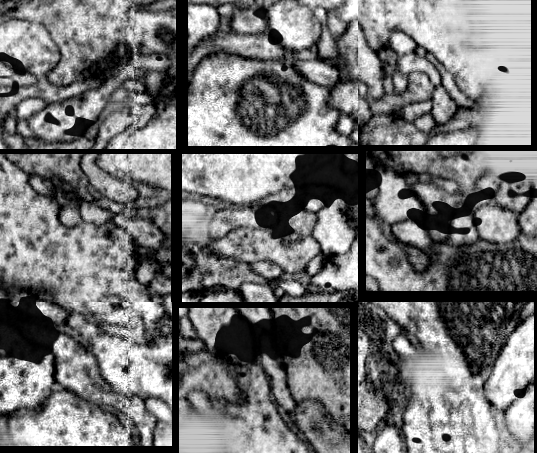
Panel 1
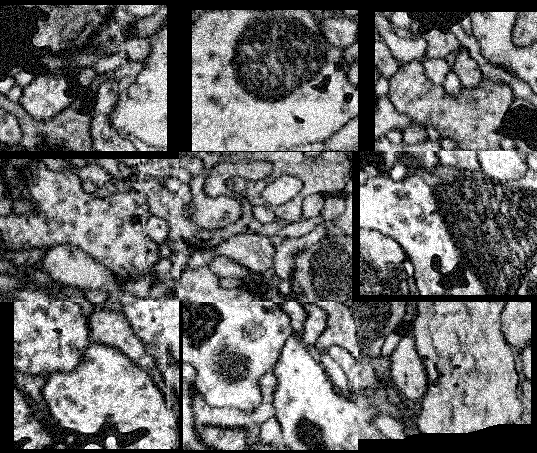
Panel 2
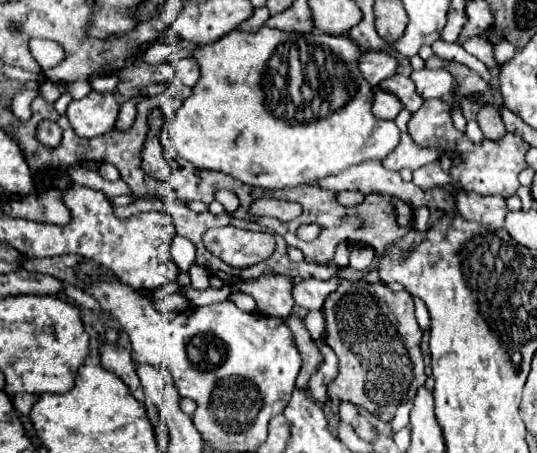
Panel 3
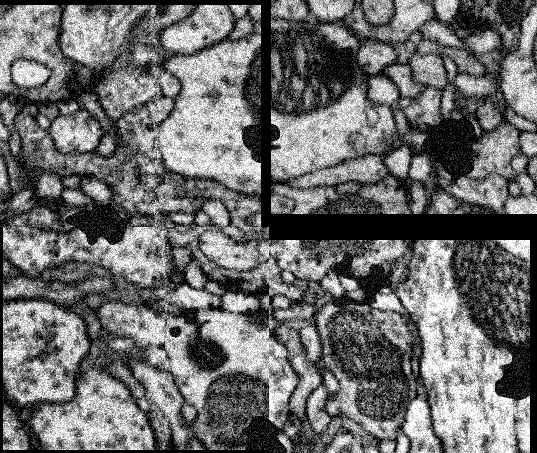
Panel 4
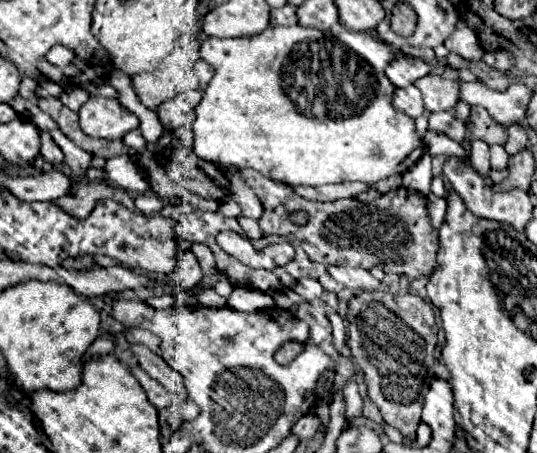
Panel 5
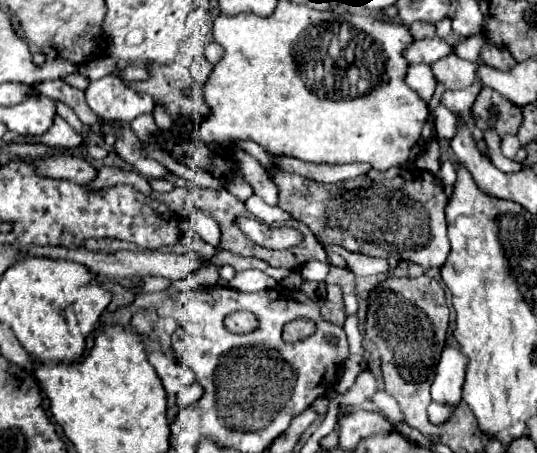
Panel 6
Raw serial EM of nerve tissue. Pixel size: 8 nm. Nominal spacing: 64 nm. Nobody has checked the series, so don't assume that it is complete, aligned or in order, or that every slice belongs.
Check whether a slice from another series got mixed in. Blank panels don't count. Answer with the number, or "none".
none

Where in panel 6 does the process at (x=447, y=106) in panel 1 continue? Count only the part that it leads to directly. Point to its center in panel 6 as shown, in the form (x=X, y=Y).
(x=532, y=126)

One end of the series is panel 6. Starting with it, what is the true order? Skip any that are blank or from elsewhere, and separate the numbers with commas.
6, 5, 4, 3, 2, 1

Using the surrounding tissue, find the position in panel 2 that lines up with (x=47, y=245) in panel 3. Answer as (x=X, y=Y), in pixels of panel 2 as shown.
(x=25, y=236)

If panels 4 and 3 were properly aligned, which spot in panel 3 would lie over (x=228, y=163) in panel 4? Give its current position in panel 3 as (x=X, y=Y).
(x=243, y=152)

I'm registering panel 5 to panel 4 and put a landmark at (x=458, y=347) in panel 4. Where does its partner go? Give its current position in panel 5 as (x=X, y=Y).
(x=480, y=339)

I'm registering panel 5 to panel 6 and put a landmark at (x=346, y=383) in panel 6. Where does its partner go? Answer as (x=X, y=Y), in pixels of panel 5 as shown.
(x=338, y=401)

